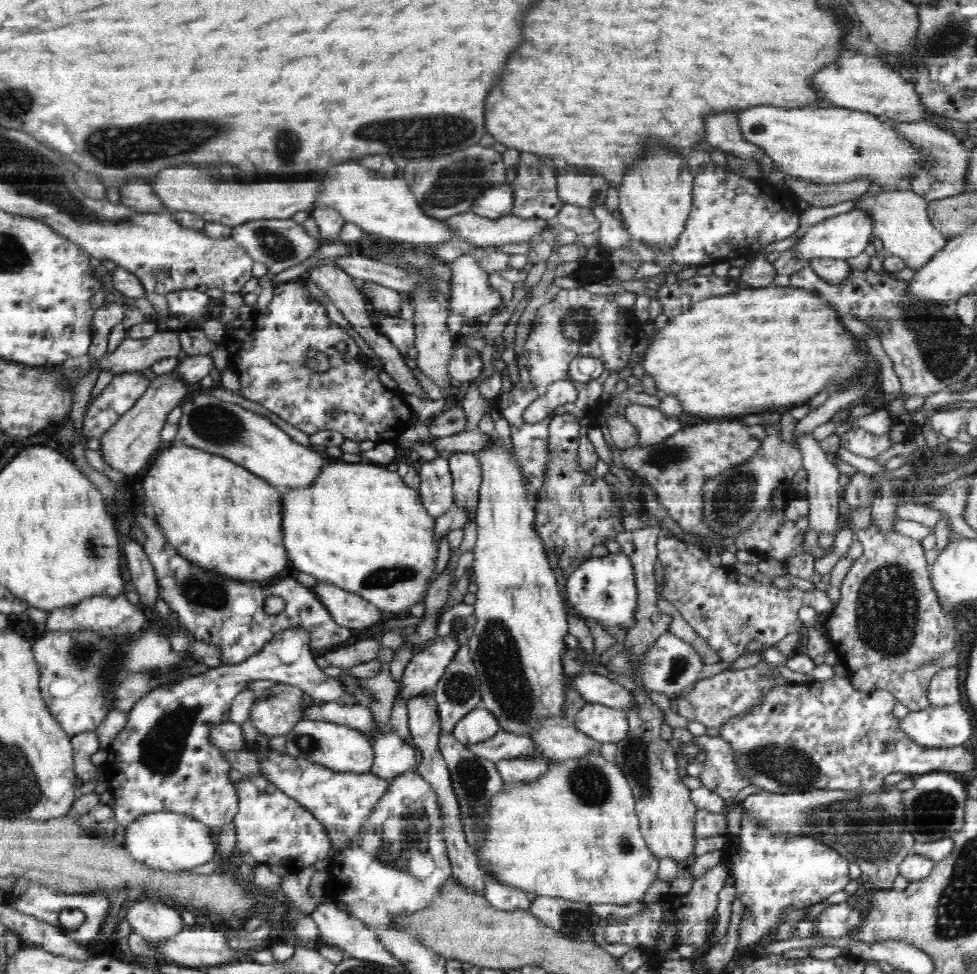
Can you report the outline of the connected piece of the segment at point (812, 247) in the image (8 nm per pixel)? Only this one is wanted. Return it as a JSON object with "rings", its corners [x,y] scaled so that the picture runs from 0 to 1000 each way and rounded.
{"rings":[[[875,214],[871,218],[847,224],[839,228],[839,230],[835,230],[835,232],[829,233],[823,240],[823,243],[811,257],[815,260],[814,267],[822,265],[828,268],[833,264],[867,266],[868,264],[878,263],[884,259],[893,242],[893,224],[882,216]]]}

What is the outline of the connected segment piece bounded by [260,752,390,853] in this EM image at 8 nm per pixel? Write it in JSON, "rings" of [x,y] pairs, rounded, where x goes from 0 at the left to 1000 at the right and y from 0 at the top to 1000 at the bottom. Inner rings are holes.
{"rings":[[[278,772],[266,782],[267,793],[289,813],[302,819],[328,842],[332,853],[336,854],[339,868],[348,876],[369,854],[371,848],[379,841],[385,823],[397,811],[398,800],[392,800],[383,794],[356,794],[340,792],[315,780],[289,776]]]}

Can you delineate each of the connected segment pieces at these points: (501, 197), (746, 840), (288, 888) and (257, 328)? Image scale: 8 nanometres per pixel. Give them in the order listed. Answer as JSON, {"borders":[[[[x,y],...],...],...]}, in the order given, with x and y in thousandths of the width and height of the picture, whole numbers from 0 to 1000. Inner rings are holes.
{"borders":[[[[512,189],[495,195],[483,211],[483,218],[491,223],[510,225],[523,221],[526,196],[523,190]]],[[[760,836],[757,846],[759,850],[757,850],[755,862],[750,864],[744,855],[740,857],[741,860],[745,861],[745,864],[739,871],[738,877],[742,883],[749,883],[747,884],[747,893],[753,915],[752,922],[763,930],[762,940],[755,950],[754,974],[757,977],[764,977],[770,975],[776,967],[779,967],[780,963],[791,959],[791,956],[800,949],[802,938],[831,930],[831,928],[847,922],[850,918],[864,914],[866,908],[870,906],[868,899],[870,886],[859,875],[833,860],[827,858],[807,860],[803,856],[788,856],[786,852],[780,852],[770,838]]],[[[322,889],[309,891],[307,895],[296,897],[291,900],[287,907],[287,912],[291,918],[309,935],[309,937],[317,939],[325,928],[330,928],[327,924],[315,923],[315,910],[319,899],[324,894]]],[[[301,287],[285,293],[274,314],[268,318],[251,319],[245,332],[241,331],[241,338],[235,338],[235,331],[232,333],[229,355],[234,364],[233,377],[245,386],[247,406],[254,411],[265,413],[272,421],[276,421],[314,447],[323,446],[328,441],[344,441],[354,451],[367,455],[372,452],[403,455],[414,437],[422,430],[421,418],[415,413],[414,408],[389,393],[387,377],[385,380],[373,380],[373,376],[364,370],[367,357],[364,351],[350,336],[340,331],[331,313],[308,290]],[[347,351],[354,352],[356,356],[352,363],[344,359],[344,353]],[[316,360],[334,363],[337,373],[342,378],[350,376],[350,380],[333,380],[329,383],[319,381],[317,375],[313,375]]]]}

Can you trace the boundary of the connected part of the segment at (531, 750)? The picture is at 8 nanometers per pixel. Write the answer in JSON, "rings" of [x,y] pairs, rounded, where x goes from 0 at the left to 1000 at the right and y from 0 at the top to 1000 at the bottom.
{"rings":[[[510,752],[506,757],[479,765],[478,768],[487,776],[493,776],[503,782],[510,783],[513,779],[530,779],[533,776],[554,775],[545,757]]]}

